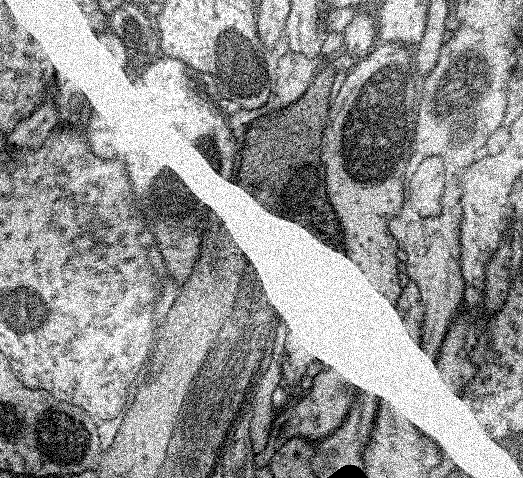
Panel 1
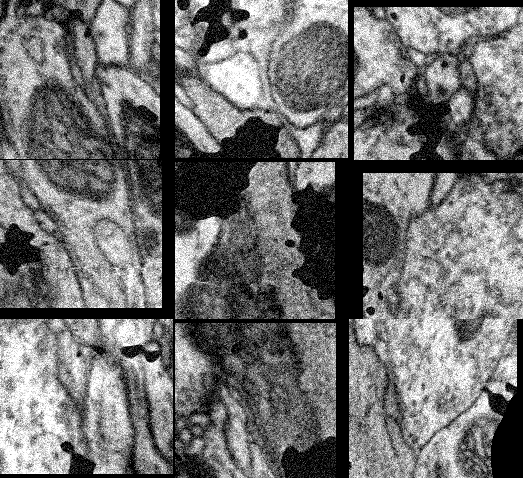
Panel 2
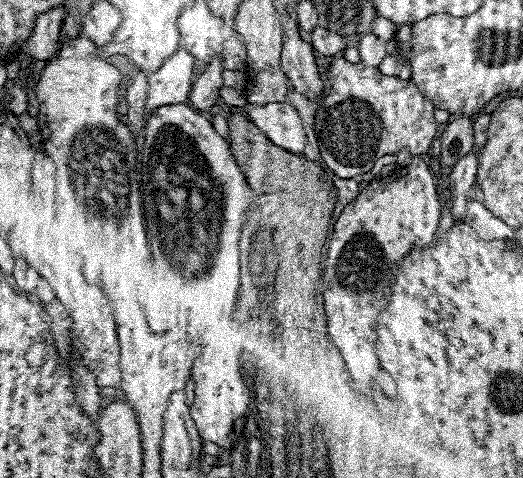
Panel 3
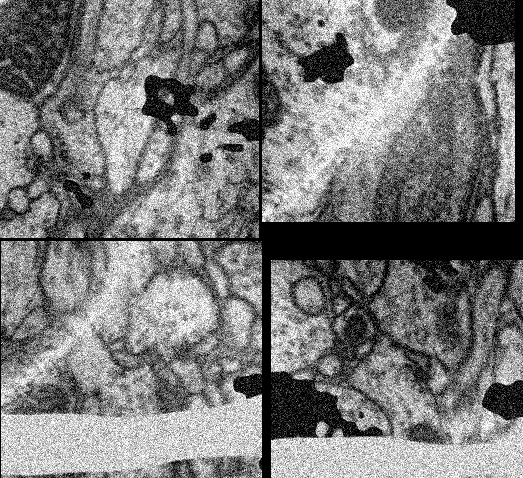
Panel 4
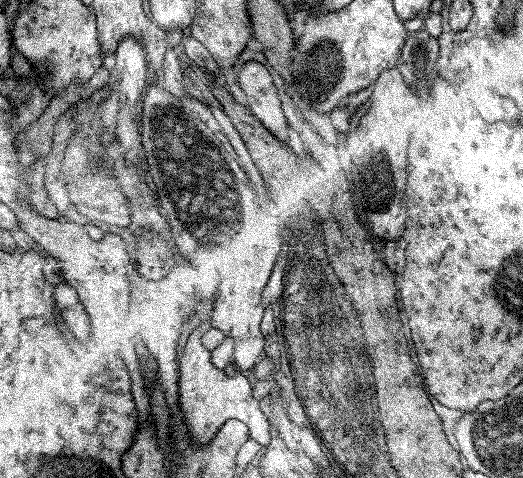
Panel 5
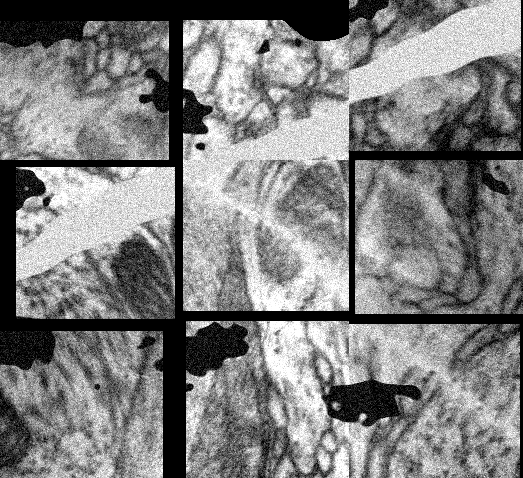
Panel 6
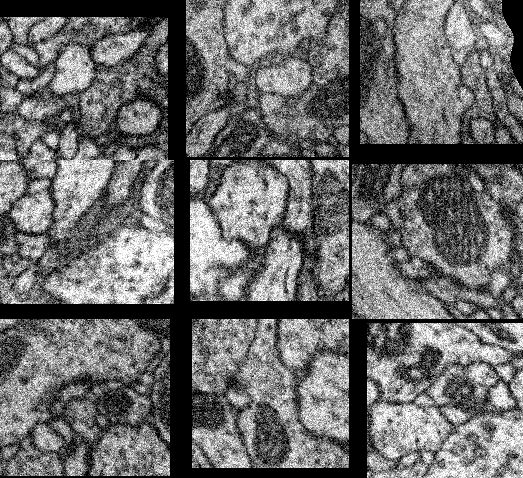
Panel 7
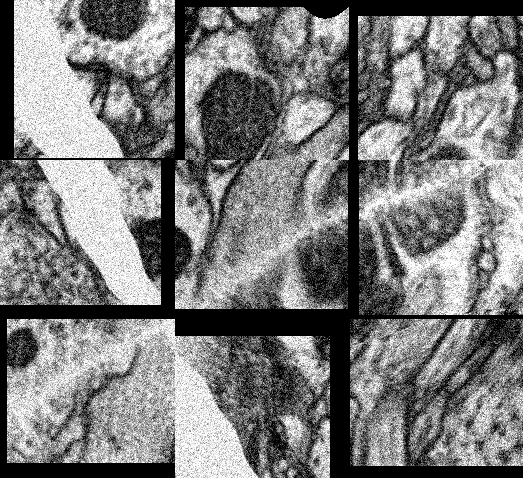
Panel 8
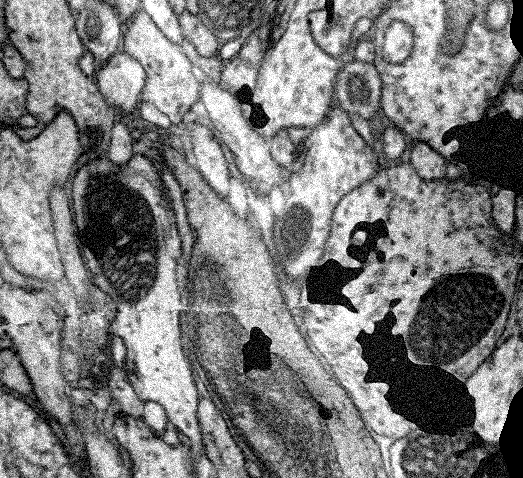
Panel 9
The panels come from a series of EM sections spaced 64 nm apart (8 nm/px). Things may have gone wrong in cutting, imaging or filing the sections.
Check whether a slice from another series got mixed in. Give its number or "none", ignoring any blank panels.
7

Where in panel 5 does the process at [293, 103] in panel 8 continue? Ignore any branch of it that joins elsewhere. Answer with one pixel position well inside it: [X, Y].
[266, 105]

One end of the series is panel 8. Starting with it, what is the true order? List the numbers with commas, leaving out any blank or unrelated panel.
8, 2, 3, 1, 6, 5, 4, 9

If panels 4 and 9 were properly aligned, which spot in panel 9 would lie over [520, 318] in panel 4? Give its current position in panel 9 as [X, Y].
[183, 113]

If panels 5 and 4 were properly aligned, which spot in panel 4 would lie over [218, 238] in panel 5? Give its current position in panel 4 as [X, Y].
[17, 84]

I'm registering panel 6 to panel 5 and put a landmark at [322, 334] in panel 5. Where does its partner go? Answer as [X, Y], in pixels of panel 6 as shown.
[222, 464]

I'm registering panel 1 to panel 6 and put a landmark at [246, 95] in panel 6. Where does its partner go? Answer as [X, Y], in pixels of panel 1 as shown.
[312, 35]

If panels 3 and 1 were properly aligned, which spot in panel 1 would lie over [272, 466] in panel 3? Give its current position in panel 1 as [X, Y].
[246, 387]

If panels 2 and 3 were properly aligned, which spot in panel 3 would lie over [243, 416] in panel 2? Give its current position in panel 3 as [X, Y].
[255, 455]

